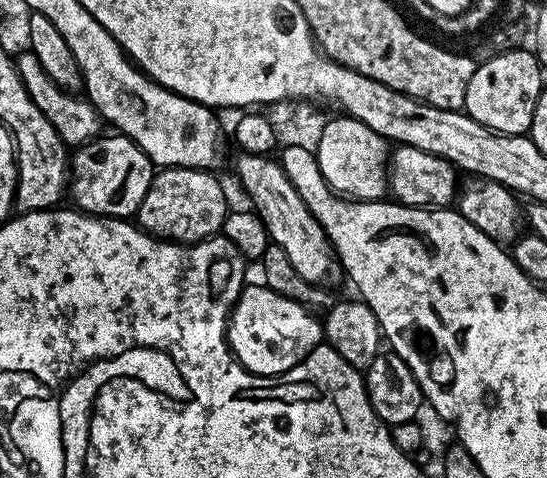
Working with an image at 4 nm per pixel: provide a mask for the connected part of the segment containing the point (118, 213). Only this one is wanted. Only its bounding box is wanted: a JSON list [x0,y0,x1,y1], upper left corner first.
[70,133,154,219]

